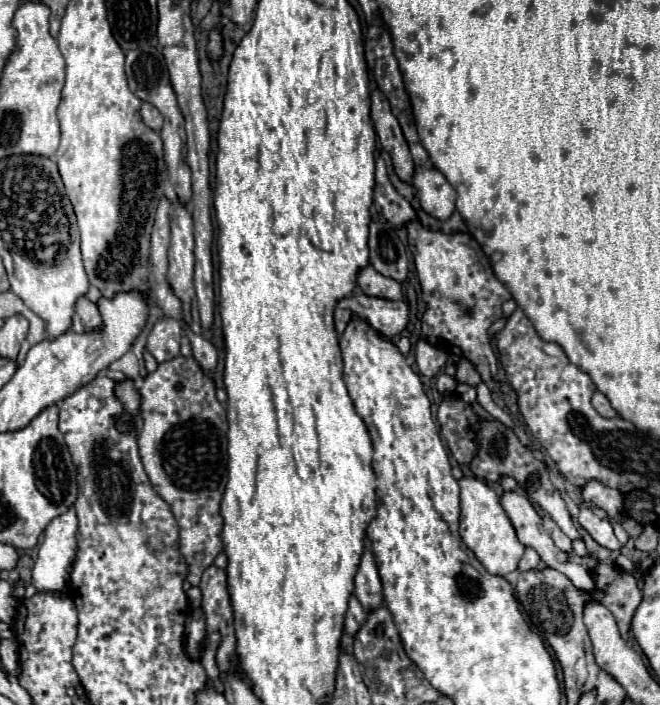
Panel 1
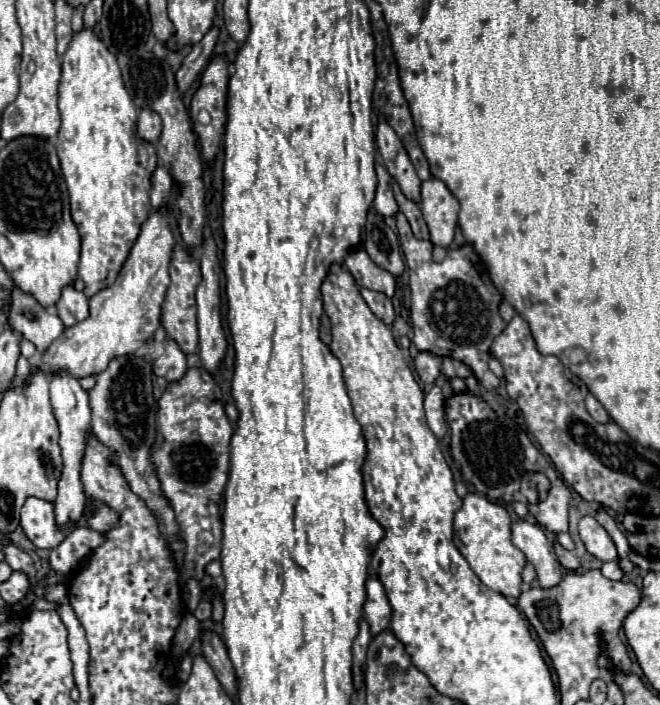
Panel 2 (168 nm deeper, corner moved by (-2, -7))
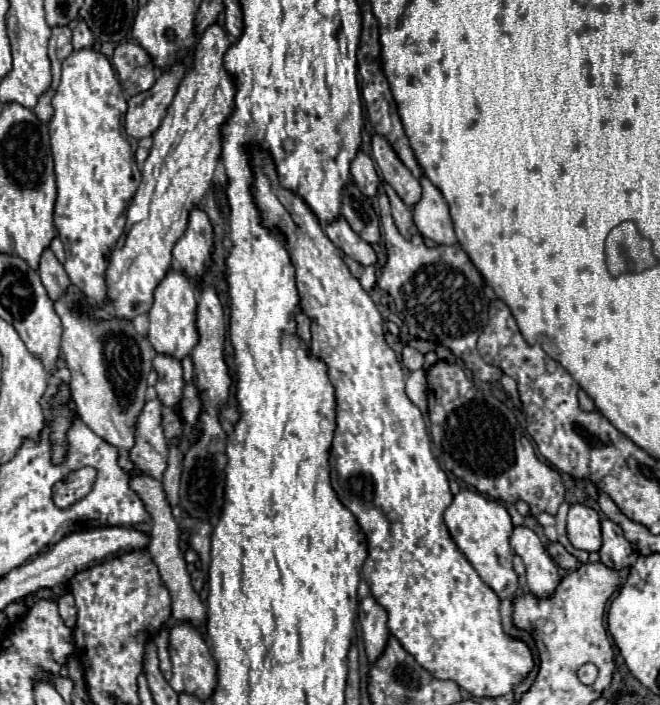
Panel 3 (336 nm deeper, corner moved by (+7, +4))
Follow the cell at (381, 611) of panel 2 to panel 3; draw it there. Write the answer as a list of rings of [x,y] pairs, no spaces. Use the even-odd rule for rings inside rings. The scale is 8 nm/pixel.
[[[368,595],[360,601],[358,619],[362,627],[366,657],[368,657],[368,663],[372,665],[384,653],[386,641],[390,637],[390,631],[386,627],[386,611],[374,601],[372,595]]]

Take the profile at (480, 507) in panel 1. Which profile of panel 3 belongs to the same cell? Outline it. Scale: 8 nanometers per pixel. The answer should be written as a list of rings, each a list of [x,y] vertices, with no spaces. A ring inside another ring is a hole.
[[[464,489],[454,497],[452,505],[446,509],[444,523],[452,539],[456,541],[458,549],[466,555],[466,559],[478,571],[480,579],[498,595],[498,599],[504,601],[512,597],[518,589],[518,575],[512,567],[514,551],[508,543],[512,529],[514,529],[508,511],[498,501]]]

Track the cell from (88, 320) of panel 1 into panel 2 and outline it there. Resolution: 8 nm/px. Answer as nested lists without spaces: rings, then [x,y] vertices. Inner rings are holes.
[[[67,286],[57,302],[57,314],[65,328],[75,326],[79,320],[89,316],[89,300],[83,292],[77,292],[73,286]]]

